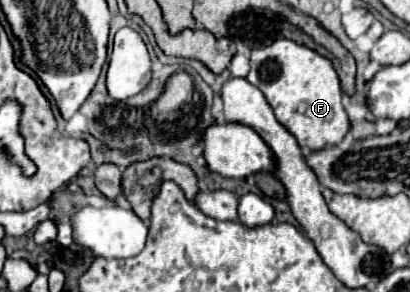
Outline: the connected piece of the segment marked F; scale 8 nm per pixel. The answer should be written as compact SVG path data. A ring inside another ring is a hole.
M277 39L269 47L263 49L253 49L251 51L251 71L247 75L247 81L251 81L255 87L261 89L265 99L275 111L277 121L297 139L299 147L307 147L309 151L319 151L327 145L337 145L343 141L343 137L349 131L349 117L341 105L341 87L339 87L339 77L333 69L333 63L319 55L317 51L299 45L291 39Z

